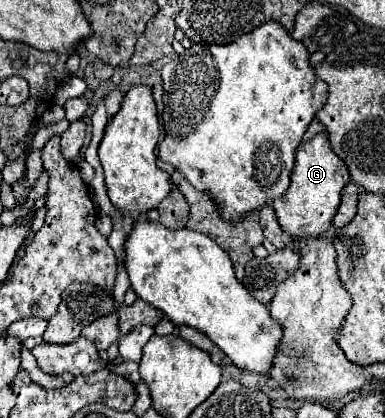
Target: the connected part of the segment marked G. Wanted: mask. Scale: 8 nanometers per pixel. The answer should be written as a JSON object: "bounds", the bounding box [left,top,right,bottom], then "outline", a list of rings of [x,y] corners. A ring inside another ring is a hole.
{"bounds":[273,131,351,239],"outline":[[[321,131],[313,139],[303,141],[297,147],[295,169],[291,173],[291,185],[273,203],[281,229],[287,235],[299,237],[299,239],[323,235],[331,227],[333,215],[337,213],[337,207],[341,203],[341,191],[349,181],[351,179],[349,179],[349,171],[345,163],[331,151],[327,131]]]}

